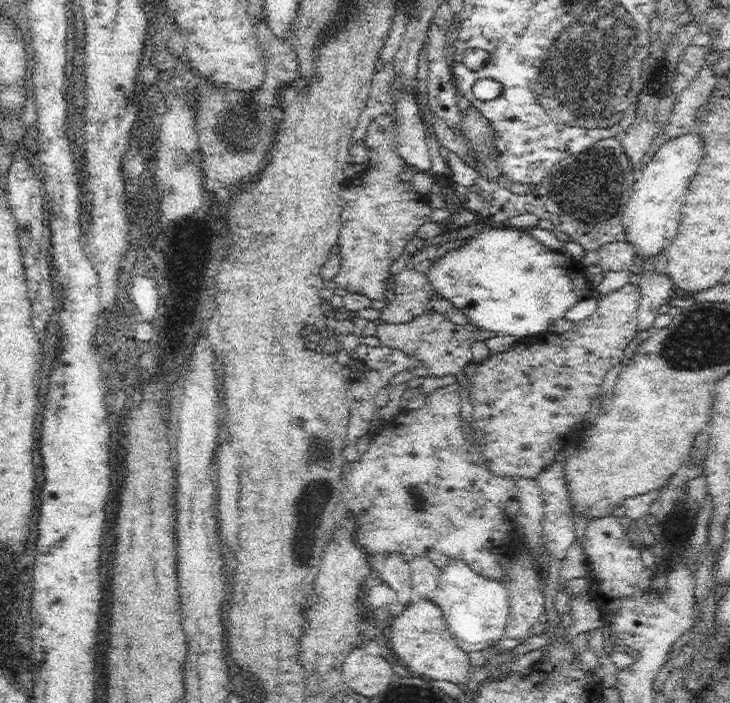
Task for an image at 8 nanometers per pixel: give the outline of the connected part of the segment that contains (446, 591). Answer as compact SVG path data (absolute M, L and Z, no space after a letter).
M452 561L441 571L440 586L433 603L442 611L452 637L464 652L469 653L493 647L504 638L510 601L510 589L504 578L487 579L472 572L462 561Z

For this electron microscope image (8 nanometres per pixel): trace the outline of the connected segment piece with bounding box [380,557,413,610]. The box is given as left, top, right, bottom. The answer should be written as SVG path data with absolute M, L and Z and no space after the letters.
M390 557L385 560L383 571L380 573L381 578L396 591L398 604L403 606L403 610L413 604L409 565L400 560L400 557Z

